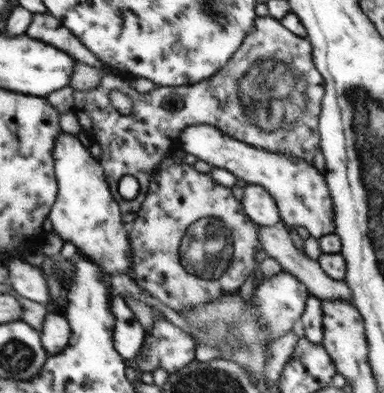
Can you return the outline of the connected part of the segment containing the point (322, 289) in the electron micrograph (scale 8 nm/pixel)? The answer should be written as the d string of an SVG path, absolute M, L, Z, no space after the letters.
M279 220L275 225L260 226L258 225L258 237L262 242L263 255L270 256L277 264L289 274L296 275L305 287L308 288L309 296L317 297L320 300L345 300L349 303L352 302L351 290L347 288L347 283L341 280L333 280L329 278L319 266L316 260L307 258L301 251L298 251L289 239L289 233L285 229L284 224Z

